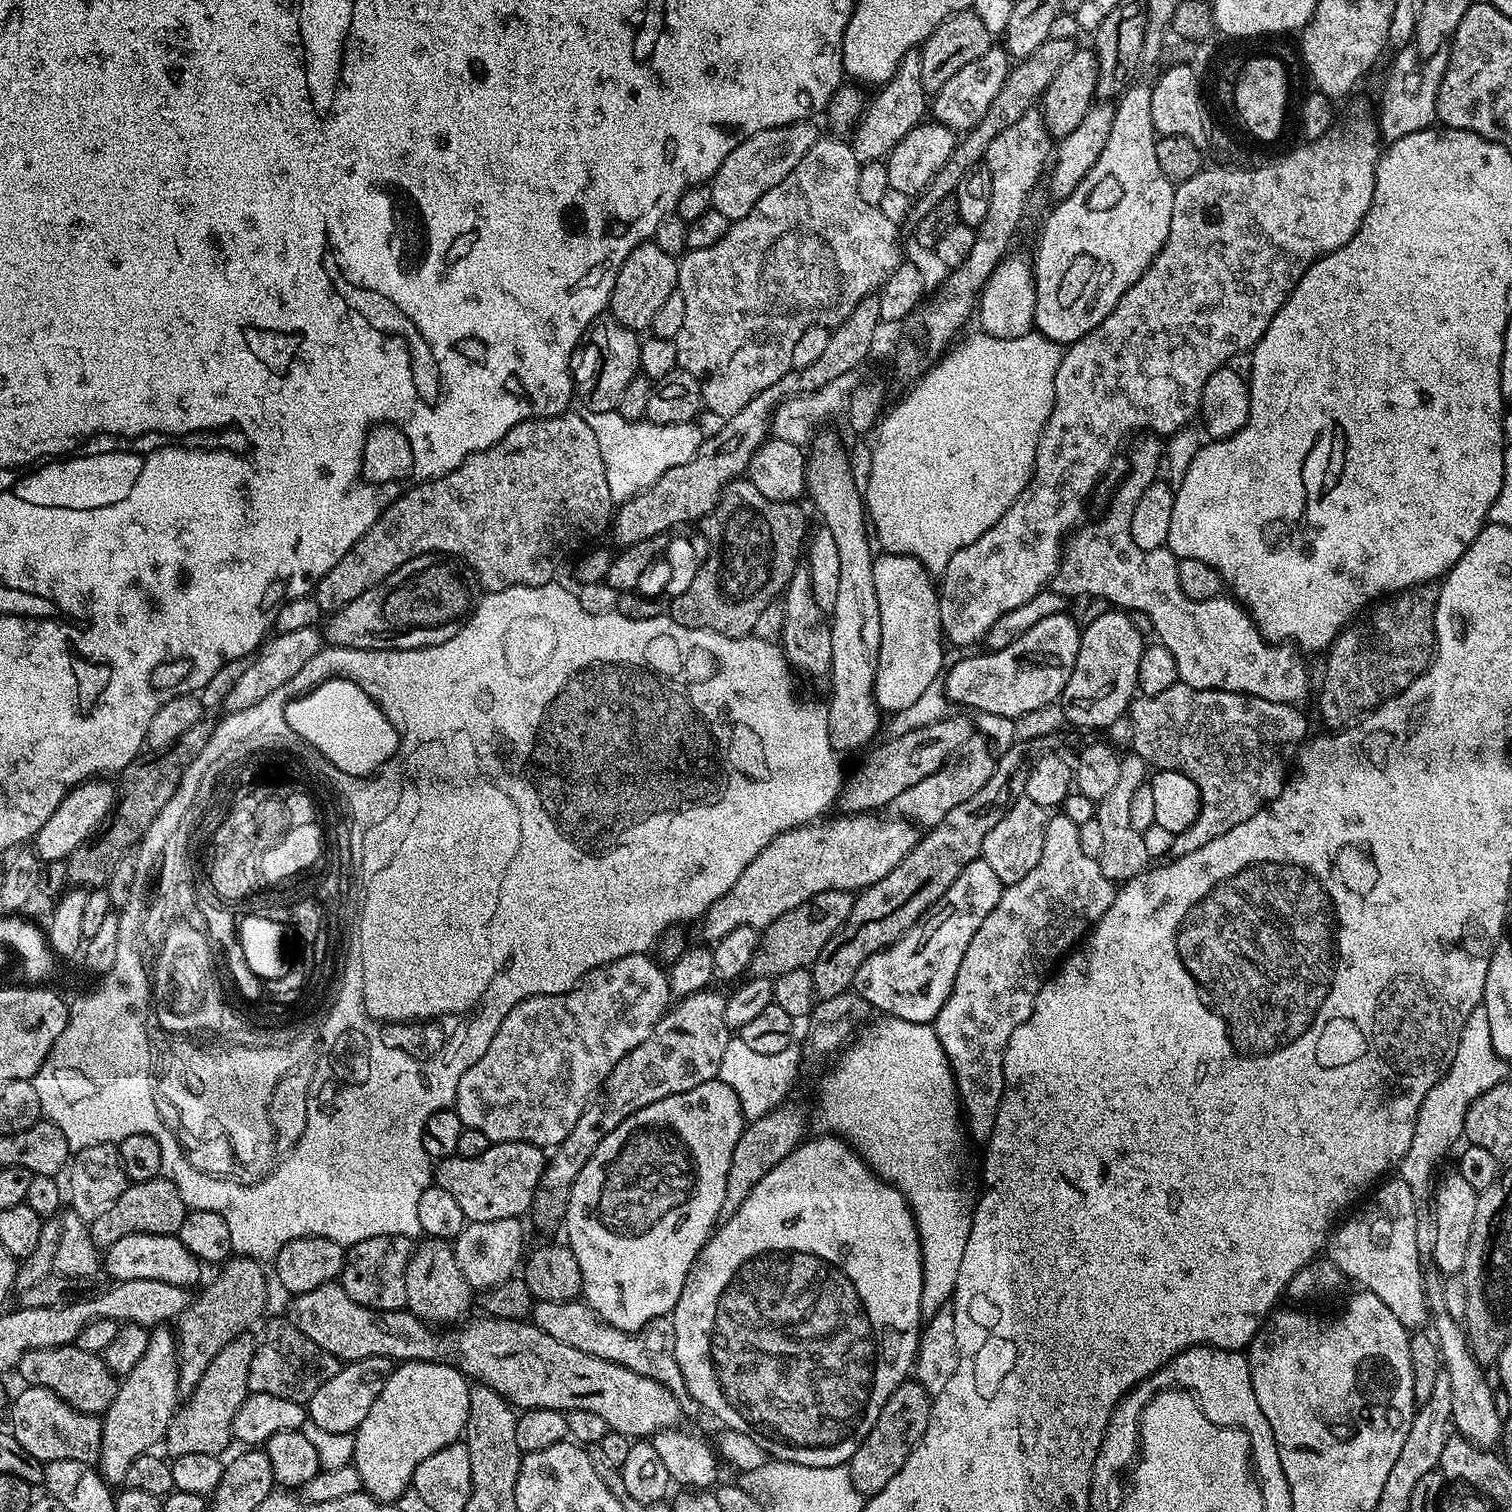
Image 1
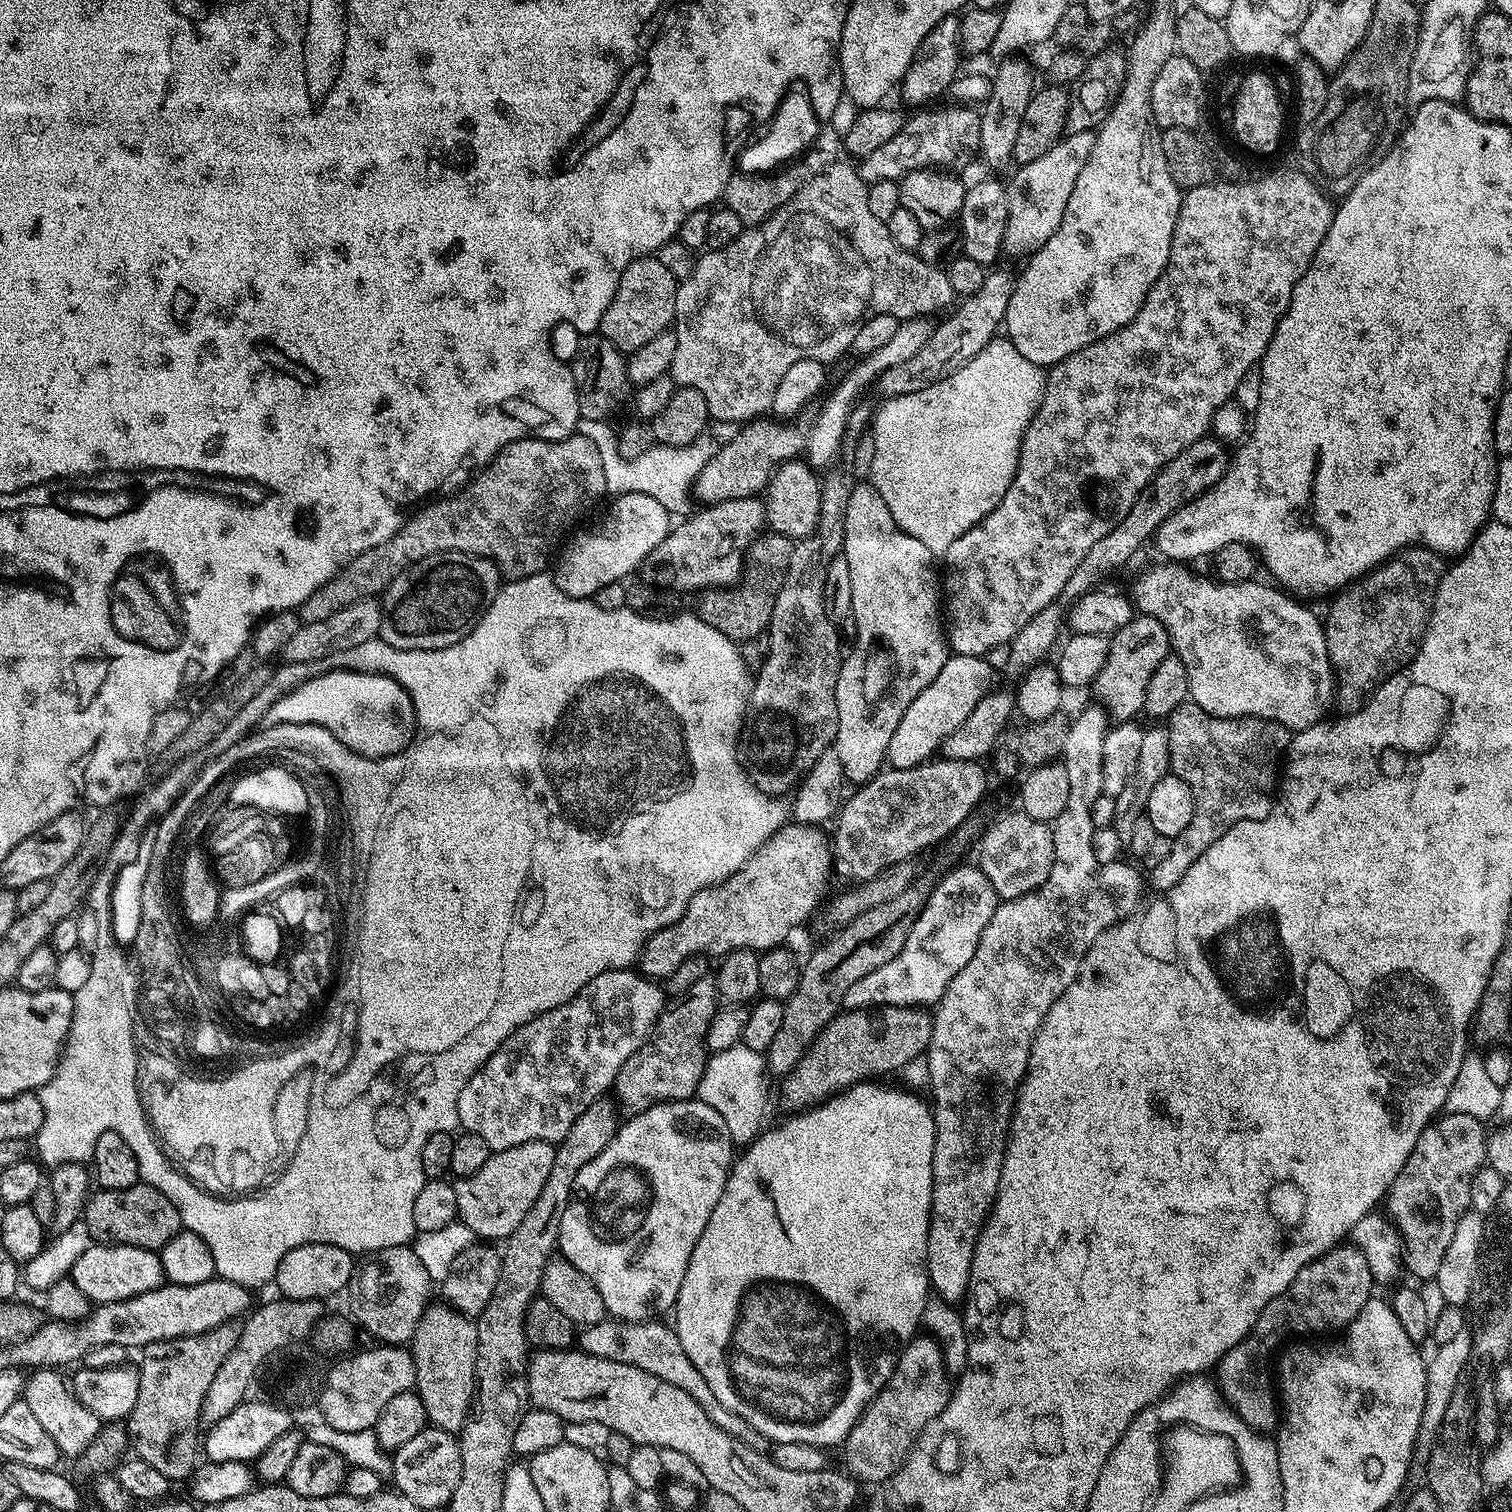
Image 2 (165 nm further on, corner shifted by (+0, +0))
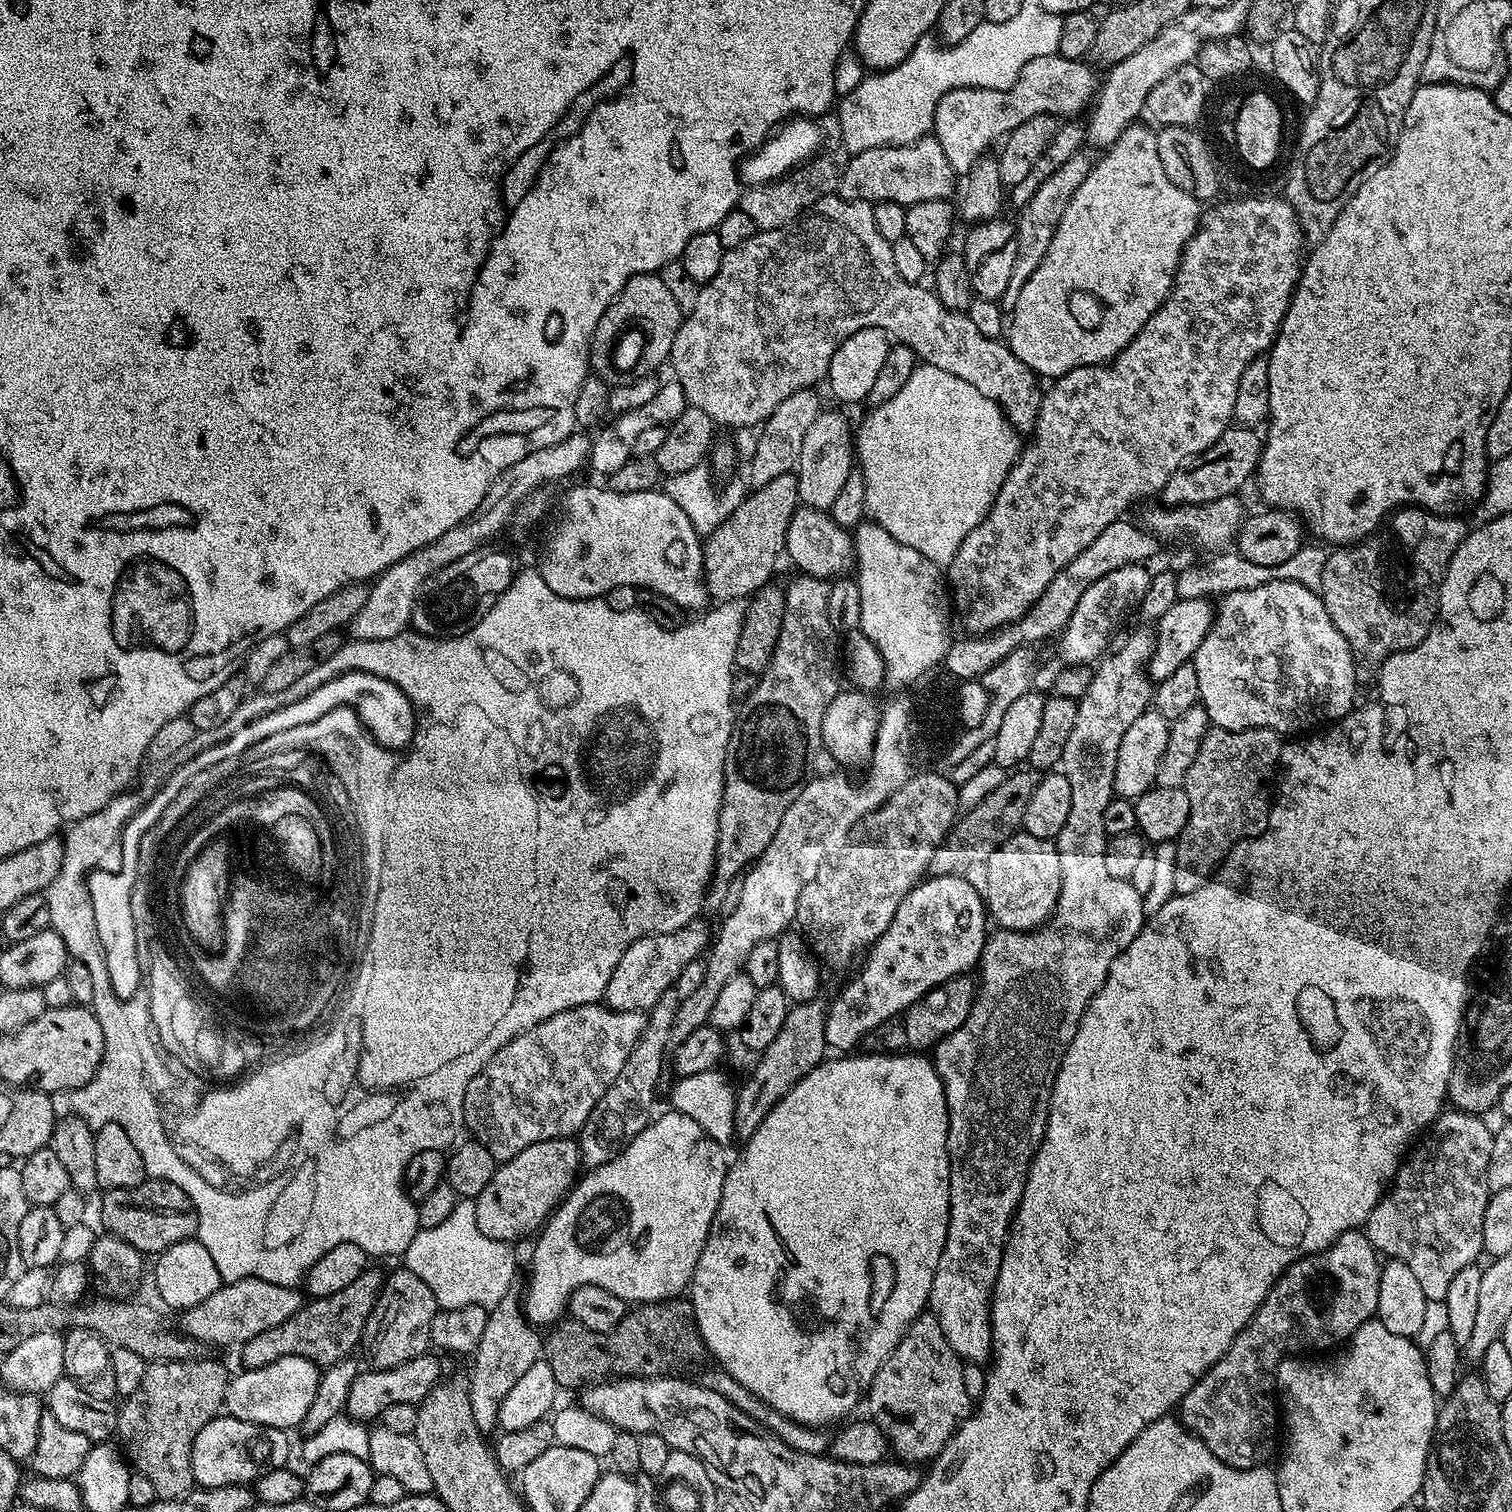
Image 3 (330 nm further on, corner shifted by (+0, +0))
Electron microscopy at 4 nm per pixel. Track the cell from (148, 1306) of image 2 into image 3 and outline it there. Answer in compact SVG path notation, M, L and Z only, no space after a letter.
M262 1278L236 1280L233 1284L221 1283L220 1288L214 1290L210 1298L206 1298L206 1302L198 1302L198 1306L183 1309L179 1313L178 1328L184 1335L192 1337L201 1345L233 1344L233 1346L239 1346L274 1326L282 1326L286 1318L298 1314L298 1310L305 1302L305 1297L299 1287L278 1286Z

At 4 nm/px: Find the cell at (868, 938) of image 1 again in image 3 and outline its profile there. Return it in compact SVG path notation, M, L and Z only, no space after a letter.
M820 998L793 1003L786 1014L786 1022L782 1022L782 1030L774 1037L774 1042L766 1046L766 1050L755 1057L756 1065L744 1085L739 1085L736 1092L734 1110L735 1139L746 1142L762 1126L766 1114L792 1089L810 1070L814 1070L826 1059L829 1051L826 1042L826 1018L828 1009Z

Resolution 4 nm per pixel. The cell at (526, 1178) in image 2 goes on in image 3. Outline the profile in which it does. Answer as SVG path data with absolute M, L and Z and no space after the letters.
M575 1139L547 1140L526 1146L522 1154L503 1161L482 1194L475 1196L479 1229L489 1238L507 1242L539 1233L560 1201L571 1192L581 1172L580 1145Z

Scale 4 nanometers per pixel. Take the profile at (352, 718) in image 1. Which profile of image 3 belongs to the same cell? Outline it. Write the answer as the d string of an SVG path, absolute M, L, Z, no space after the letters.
M347 672L338 678L327 680L325 684L318 686L318 690L301 695L296 698L293 704L281 703L278 710L254 718L254 722L242 726L242 730L234 730L234 734L230 734L222 742L202 750L202 754L190 758L190 762L176 764L173 767L173 772L161 782L160 789L136 813L133 811L129 815L124 824L122 846L120 847L122 862L118 865L118 870L91 872L88 876L88 893L94 908L94 926L98 926L98 938L102 942L102 950L106 954L106 970L109 974L110 986L118 998L125 1002L131 1001L133 999L131 996L139 990L140 984L142 988L138 942L136 941L134 918L130 910L130 898L138 870L140 843L146 832L162 818L166 806L170 806L178 794L182 794L186 782L190 782L190 778L194 778L194 774L202 774L202 770L210 770L210 766L215 766L217 762L226 762L226 758L240 757L242 750L250 750L250 746L254 746L254 742L262 742L262 738L270 738L270 734L281 735L294 726L309 724L314 722L314 718L322 718L322 714L330 714L330 710L342 707L354 709L358 719L374 737L404 736L404 740L410 742L416 733L416 709L412 707L406 694L402 694L402 690L398 690L398 686L394 686L389 680L383 680L374 674Z

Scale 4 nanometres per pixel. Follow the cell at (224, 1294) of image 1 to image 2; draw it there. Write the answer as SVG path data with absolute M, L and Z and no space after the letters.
M234 1319L227 1320L222 1326L214 1326L214 1330L206 1330L197 1336L154 1342L142 1349L144 1361L139 1361L138 1364L138 1402L134 1402L134 1410L126 1422L127 1431L130 1433L130 1448L131 1451L132 1448L136 1451L133 1453L139 1460L150 1462L154 1470L166 1474L169 1482L187 1481L202 1463L200 1411L204 1395L206 1390L210 1390L210 1382L214 1382L214 1374L218 1374L218 1366L222 1366L222 1362L230 1358L230 1350L238 1346L238 1337L241 1335L242 1323L239 1319Z

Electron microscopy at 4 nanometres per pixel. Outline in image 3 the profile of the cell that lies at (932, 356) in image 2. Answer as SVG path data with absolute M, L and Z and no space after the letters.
M1078 154L1066 162L1066 166L1058 166L1038 190L1034 190L1034 198L1030 202L1019 205L1020 217L1015 217L1016 241L1018 242L1018 258L1014 262L1014 270L1010 274L1010 283L1006 286L1006 294L998 301L1001 309L1011 310L1016 306L1018 298L1022 296L1022 286L1030 282L1030 274L1038 272L1038 262L1042 262L1048 256L1050 242L1054 240L1054 232L1062 224L1062 214L1070 208L1070 198L1074 198L1074 192L1078 190L1090 175L1090 160L1084 154Z

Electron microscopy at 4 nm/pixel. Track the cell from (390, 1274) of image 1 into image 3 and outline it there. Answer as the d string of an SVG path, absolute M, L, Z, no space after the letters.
M404 1266L399 1268L385 1275L380 1297L364 1327L362 1352L364 1348L372 1368L402 1366L402 1362L410 1362L410 1358L425 1355L432 1344L430 1326L438 1311L435 1296L416 1274Z

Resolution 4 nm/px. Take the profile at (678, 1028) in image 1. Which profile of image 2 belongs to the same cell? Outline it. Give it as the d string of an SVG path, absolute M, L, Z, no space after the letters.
M709 978L690 986L690 990L682 993L673 1004L676 1004L673 1008L672 1005L665 1007L664 1011L660 1013L660 1017L656 1019L656 1025L652 1028L644 1045L633 1056L626 1058L626 1066L622 1066L622 1070L618 1070L618 1078L614 1085L614 1093L616 1092L614 1100L619 1111L625 1117L636 1116L639 1112L650 1110L655 1104L693 1099L702 1082L704 1067L708 1065L710 1055L706 1034L710 1030L710 1022L718 1007L715 979Z

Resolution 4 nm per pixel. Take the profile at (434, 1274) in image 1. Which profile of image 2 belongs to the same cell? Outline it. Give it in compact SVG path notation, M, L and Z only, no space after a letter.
M447 1302L439 1303L429 1303L425 1308L410 1341L416 1371L414 1391L420 1397L427 1423L456 1434L466 1422L476 1394L478 1330L473 1317L462 1315Z

